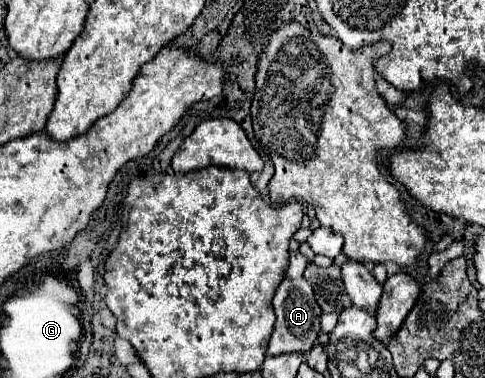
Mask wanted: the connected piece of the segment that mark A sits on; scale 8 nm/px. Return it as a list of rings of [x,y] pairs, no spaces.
[[[291,251],[285,279],[281,281],[281,285],[277,287],[277,293],[273,297],[273,309],[275,309],[277,321],[275,321],[275,329],[271,333],[271,339],[269,339],[267,355],[281,355],[281,353],[291,353],[291,351],[309,351],[313,347],[317,335],[319,335],[319,317],[323,311],[315,301],[315,293],[313,293],[311,285],[303,279],[303,271],[310,263],[319,267],[329,267],[333,264],[333,260],[316,255],[313,261],[309,262],[299,251]]]

